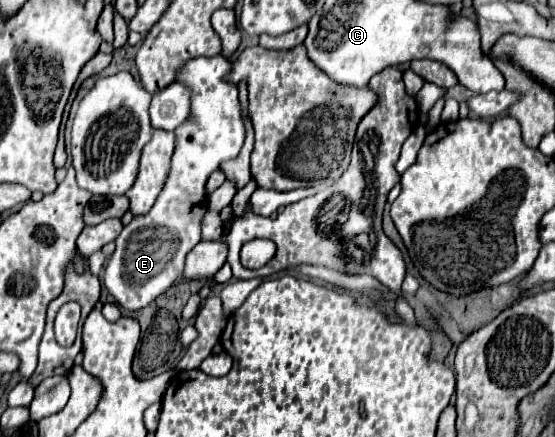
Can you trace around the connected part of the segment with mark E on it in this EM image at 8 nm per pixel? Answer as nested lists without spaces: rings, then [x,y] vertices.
[[[222,54],[192,58],[176,72],[176,82],[190,90],[190,114],[174,130],[176,150],[164,188],[144,216],[134,216],[116,238],[116,250],[106,266],[104,286],[116,304],[140,310],[164,294],[184,272],[184,256],[202,240],[202,220],[208,210],[206,182],[222,162],[234,160],[244,144],[246,128],[238,100],[238,84],[228,80],[232,62]]]

